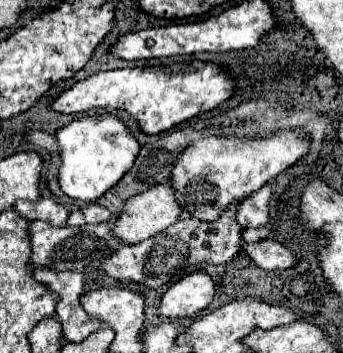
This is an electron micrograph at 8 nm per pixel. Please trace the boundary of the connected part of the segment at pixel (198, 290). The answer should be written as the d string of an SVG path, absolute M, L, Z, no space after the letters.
M203 270L191 272L171 284L171 288L163 294L159 304L159 314L165 318L183 318L195 316L203 308L207 308L213 300L215 284L211 276Z

